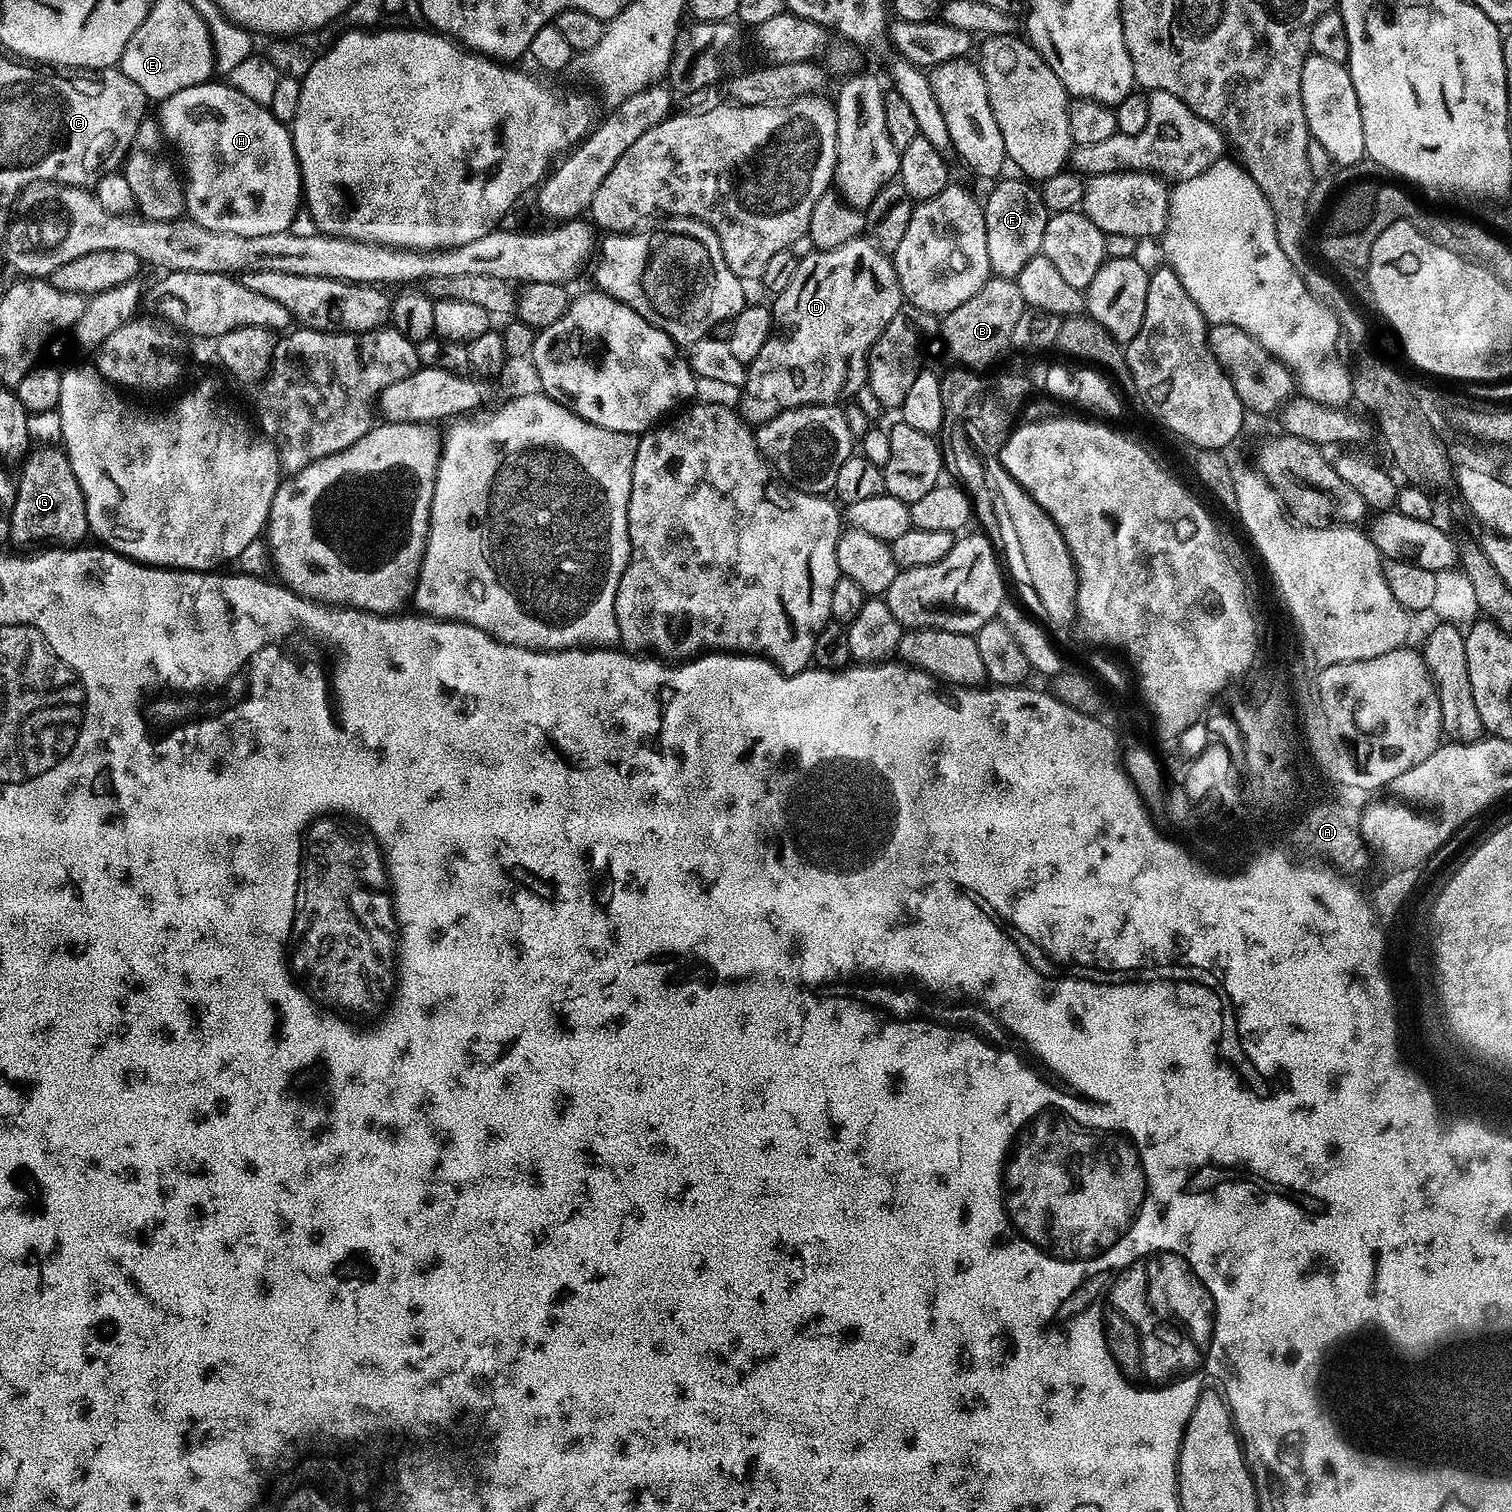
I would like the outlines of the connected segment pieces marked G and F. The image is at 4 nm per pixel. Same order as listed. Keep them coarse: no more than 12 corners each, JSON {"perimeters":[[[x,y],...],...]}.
{"perimeters":[[[60,446],[29,451],[10,514],[16,544],[76,546],[86,502]],[[1000,178],[983,201],[992,276],[1041,255],[1050,215],[1035,183]]]}

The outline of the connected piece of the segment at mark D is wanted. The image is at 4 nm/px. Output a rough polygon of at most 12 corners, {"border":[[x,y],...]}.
{"border":[[871,239],[799,257],[749,426],[855,397],[905,299]]}

